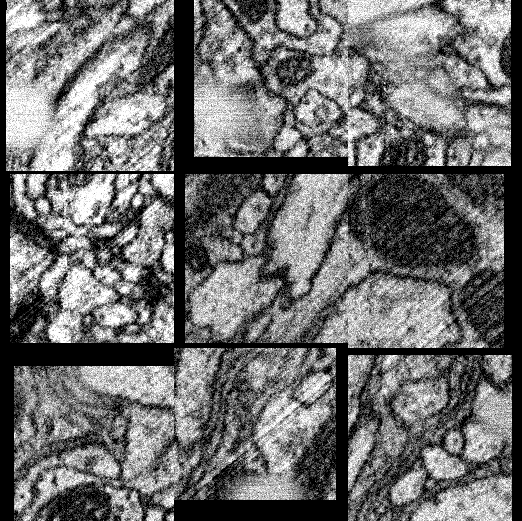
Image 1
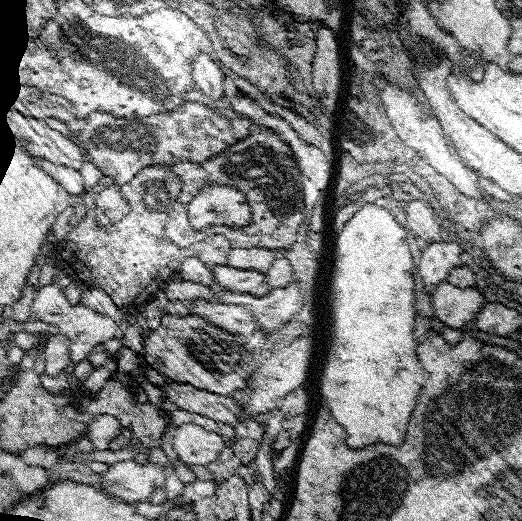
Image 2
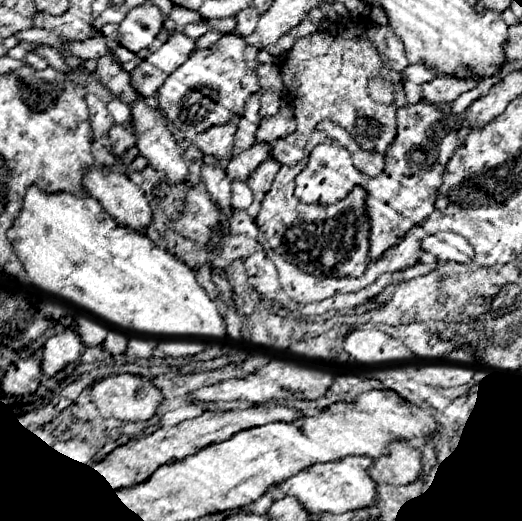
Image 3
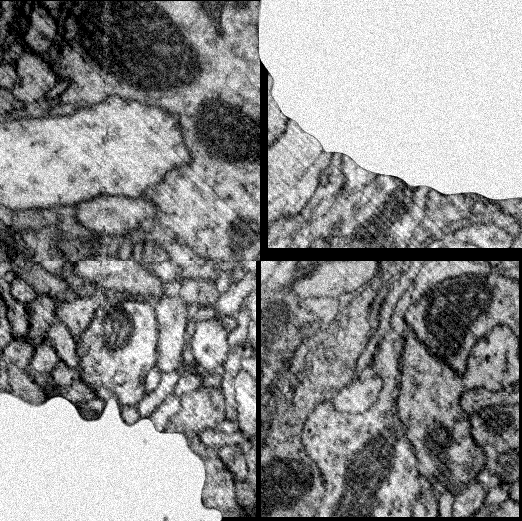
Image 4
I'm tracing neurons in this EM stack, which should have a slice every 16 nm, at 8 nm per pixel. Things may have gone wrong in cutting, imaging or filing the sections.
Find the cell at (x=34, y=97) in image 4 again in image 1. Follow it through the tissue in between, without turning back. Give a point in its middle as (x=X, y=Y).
(x=483, y=443)

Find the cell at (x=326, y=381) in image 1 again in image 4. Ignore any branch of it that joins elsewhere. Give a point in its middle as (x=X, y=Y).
(x=355, y=398)

